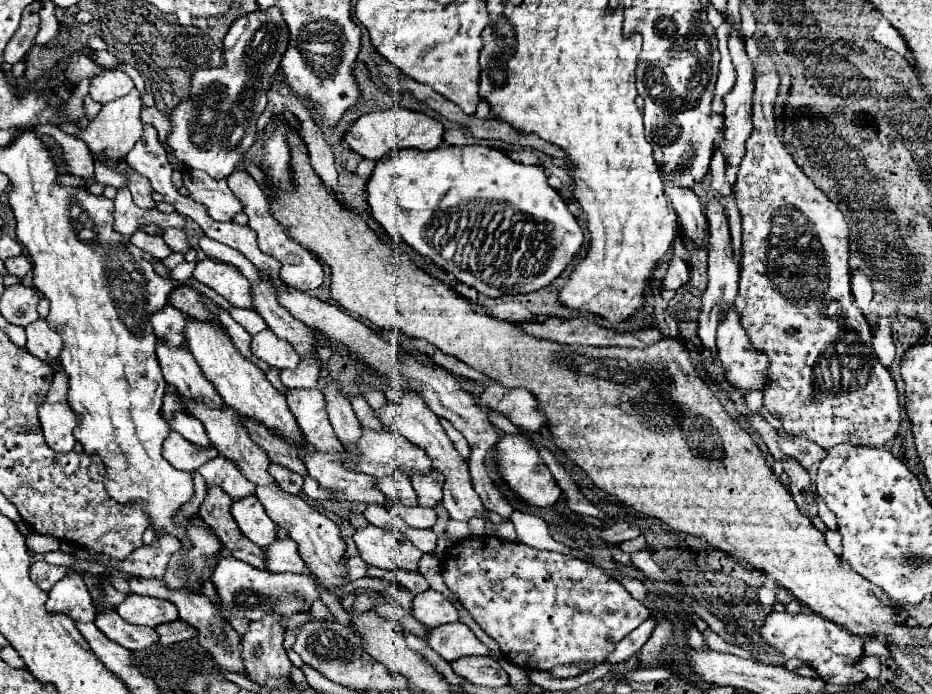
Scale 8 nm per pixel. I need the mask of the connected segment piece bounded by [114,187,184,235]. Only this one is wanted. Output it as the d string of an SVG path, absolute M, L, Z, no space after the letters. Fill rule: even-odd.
M124 187L114 197L114 229L122 235L132 235L140 231L140 225L160 225L160 229L168 227L184 227L184 217L180 213L162 213L158 209L140 209L132 201L130 191Z

